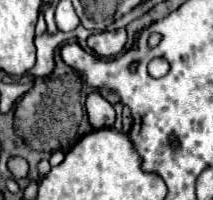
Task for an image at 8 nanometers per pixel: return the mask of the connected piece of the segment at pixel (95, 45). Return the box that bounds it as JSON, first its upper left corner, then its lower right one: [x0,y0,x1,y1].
[87,28,127,58]

